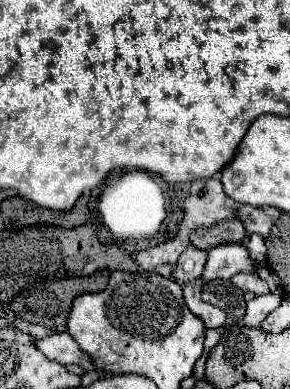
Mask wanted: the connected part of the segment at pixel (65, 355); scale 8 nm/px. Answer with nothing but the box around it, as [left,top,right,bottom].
[34,333,92,371]

